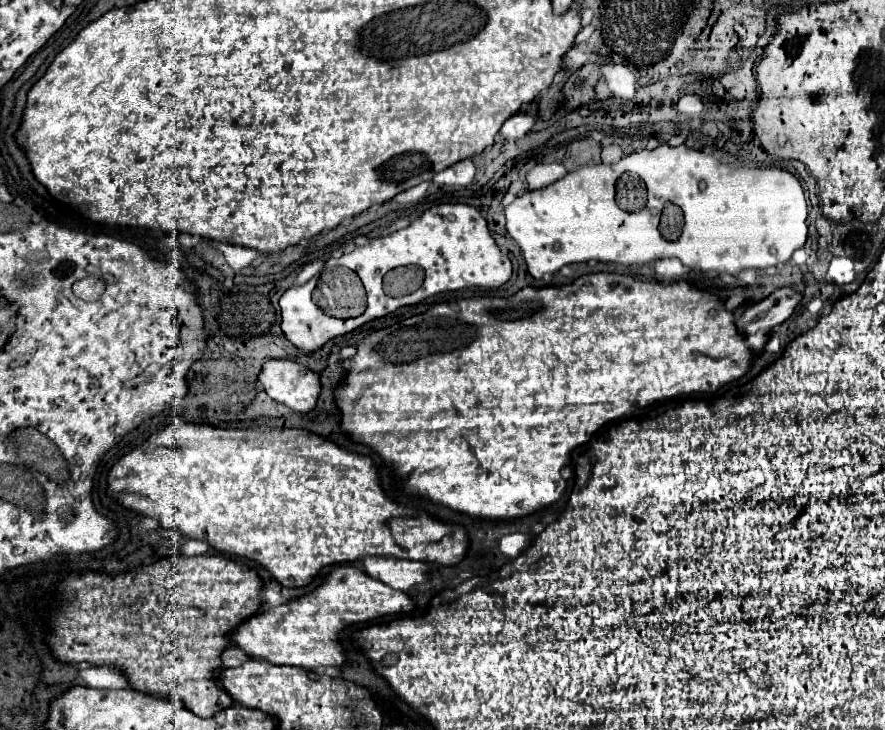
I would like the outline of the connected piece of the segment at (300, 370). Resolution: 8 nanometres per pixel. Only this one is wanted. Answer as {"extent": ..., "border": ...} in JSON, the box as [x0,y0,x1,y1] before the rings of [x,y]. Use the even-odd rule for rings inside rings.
{"extent":[259,360,319,412],"border":[[[267,360],[259,372],[259,382],[275,402],[297,412],[309,412],[319,396],[317,374],[293,360]]]}

